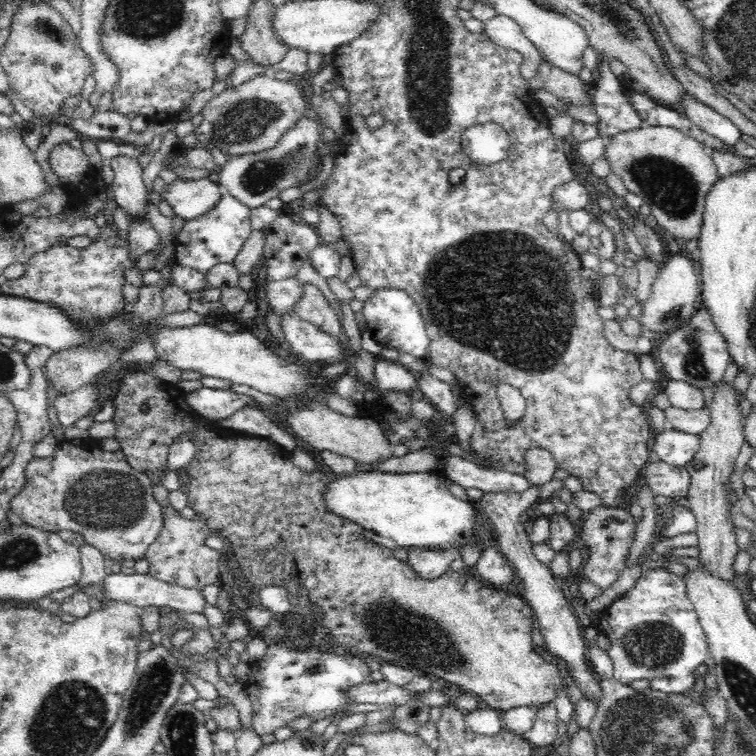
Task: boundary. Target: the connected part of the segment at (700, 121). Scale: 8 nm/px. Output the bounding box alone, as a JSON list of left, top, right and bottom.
[680,92,743,147]

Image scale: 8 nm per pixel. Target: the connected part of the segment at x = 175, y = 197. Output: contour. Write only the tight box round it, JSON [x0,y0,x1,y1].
[162,178,224,220]

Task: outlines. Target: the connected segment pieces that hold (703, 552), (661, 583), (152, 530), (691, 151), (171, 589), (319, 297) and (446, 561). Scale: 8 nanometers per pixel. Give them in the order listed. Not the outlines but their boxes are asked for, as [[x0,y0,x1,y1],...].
[[685,382,745,582],[599,568,709,695],[11,438,164,560],[604,126,721,240],[104,573,206,612],[293,284,344,338],[406,547,461,580]]

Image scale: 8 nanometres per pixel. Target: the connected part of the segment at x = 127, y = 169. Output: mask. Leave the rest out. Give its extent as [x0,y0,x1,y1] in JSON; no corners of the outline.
[110,155,146,218]

